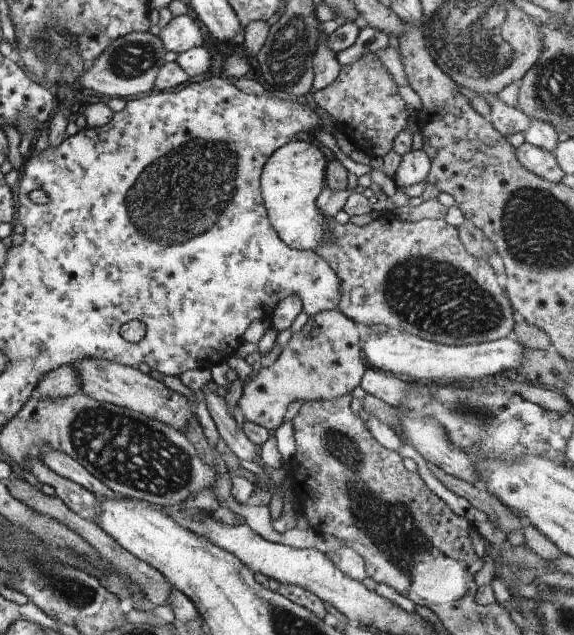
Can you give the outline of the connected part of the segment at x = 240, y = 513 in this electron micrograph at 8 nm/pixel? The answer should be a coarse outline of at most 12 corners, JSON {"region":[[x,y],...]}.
{"region":[[223,498],[223,506],[264,539],[280,542],[267,505],[240,505]]}

